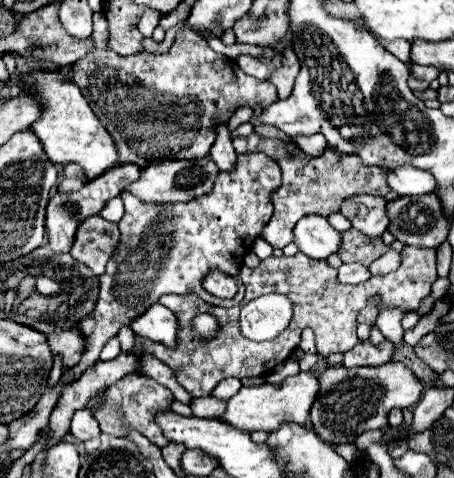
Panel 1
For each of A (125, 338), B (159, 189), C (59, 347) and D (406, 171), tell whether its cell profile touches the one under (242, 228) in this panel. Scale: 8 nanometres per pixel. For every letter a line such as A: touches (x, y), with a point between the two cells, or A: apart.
A: touches (121, 327)
B: touches (172, 202)
C: touches (82, 351)
D: apart

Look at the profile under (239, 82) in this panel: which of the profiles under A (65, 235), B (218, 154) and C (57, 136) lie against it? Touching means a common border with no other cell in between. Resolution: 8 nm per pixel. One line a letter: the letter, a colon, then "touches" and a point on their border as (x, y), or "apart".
A: touches (131, 162)
B: touches (216, 135)
C: touches (96, 115)

